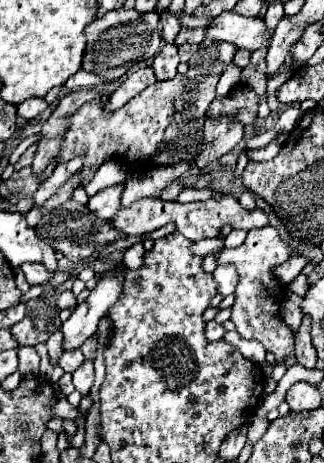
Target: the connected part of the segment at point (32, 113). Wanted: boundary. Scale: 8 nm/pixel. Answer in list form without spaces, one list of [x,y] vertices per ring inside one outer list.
[[[28,98],[22,104],[18,104],[18,116],[26,118],[26,120],[32,120],[38,114],[42,114],[46,108],[48,108],[48,104],[46,104],[44,98]]]

